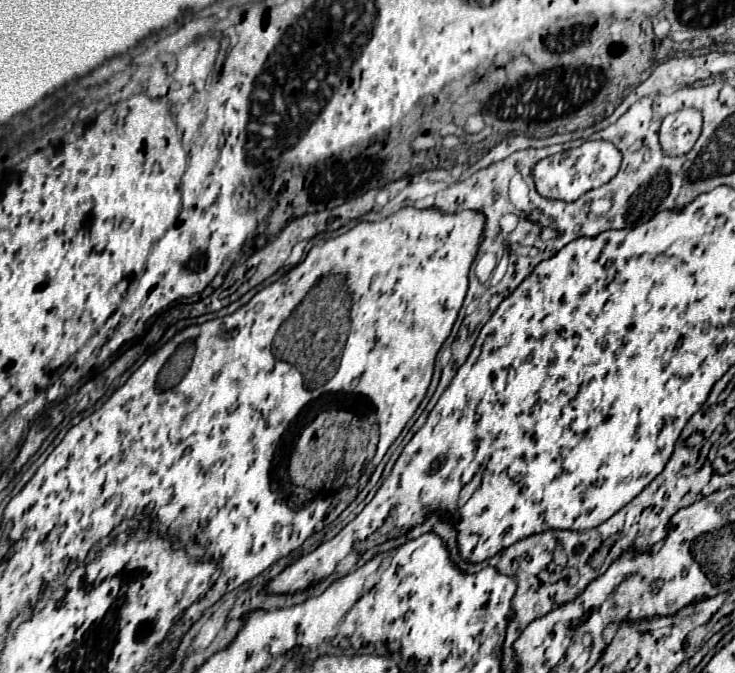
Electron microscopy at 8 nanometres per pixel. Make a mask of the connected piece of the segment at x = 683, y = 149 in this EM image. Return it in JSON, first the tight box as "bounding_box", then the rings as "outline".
{"bounding_box":[660,109,702,156],"outline":[[[682,109],[667,115],[660,127],[660,145],[668,156],[682,156],[692,149],[700,135],[702,117],[696,109]]]}

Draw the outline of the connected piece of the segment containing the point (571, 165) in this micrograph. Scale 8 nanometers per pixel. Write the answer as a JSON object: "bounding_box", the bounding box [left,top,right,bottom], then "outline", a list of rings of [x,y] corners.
{"bounding_box":[534,141,622,203],"outline":[[[586,141],[576,149],[562,151],[562,153],[542,159],[534,167],[536,189],[542,197],[572,203],[578,197],[582,197],[584,193],[588,193],[590,189],[602,187],[610,179],[614,179],[616,173],[620,171],[620,163],[622,163],[622,153],[610,141]]]}

